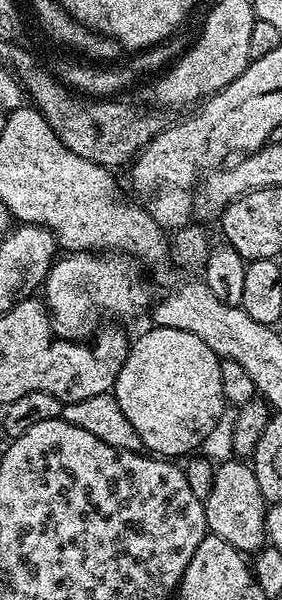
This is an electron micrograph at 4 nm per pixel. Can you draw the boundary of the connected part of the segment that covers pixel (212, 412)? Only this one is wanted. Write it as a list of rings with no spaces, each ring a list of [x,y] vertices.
[[[148,328],[136,344],[134,341],[128,347],[113,395],[148,453],[159,458],[186,457],[202,449],[199,447],[210,438],[223,416],[221,357],[189,330]]]

